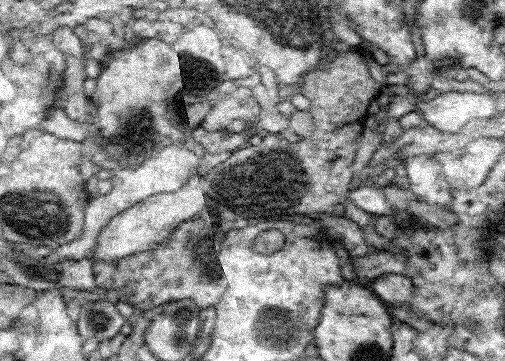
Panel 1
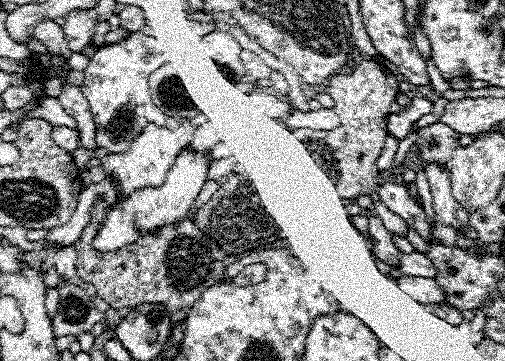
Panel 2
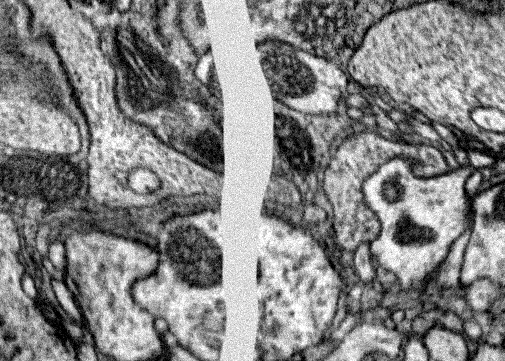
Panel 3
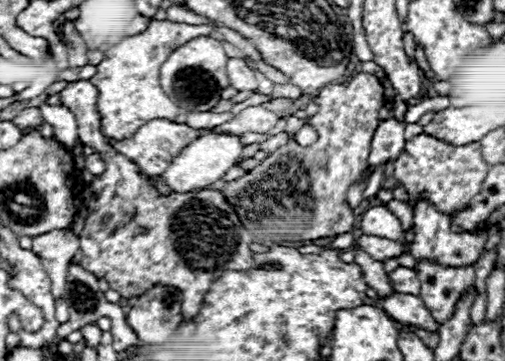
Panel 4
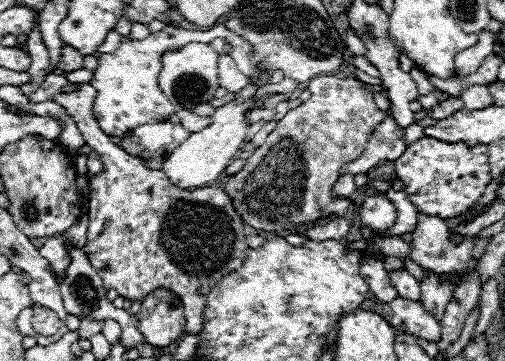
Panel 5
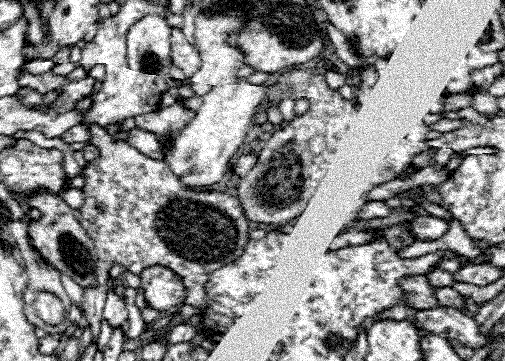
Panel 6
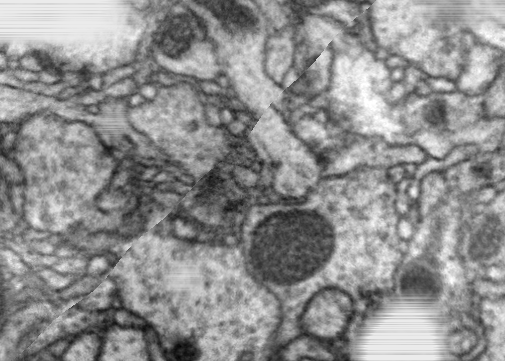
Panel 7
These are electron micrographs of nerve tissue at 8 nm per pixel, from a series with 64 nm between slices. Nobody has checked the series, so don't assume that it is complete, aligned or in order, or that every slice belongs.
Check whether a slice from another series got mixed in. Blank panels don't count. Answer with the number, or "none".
3

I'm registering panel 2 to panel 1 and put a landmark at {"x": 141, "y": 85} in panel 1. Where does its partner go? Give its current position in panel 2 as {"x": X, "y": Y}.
{"x": 126, "y": 75}

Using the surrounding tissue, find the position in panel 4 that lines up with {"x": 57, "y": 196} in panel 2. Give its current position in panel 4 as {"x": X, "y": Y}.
{"x": 56, "y": 197}

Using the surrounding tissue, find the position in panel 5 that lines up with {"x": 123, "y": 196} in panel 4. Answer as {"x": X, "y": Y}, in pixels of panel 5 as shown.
{"x": 121, "y": 199}

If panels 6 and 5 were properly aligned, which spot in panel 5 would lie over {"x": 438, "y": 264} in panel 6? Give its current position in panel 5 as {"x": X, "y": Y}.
{"x": 397, "y": 251}

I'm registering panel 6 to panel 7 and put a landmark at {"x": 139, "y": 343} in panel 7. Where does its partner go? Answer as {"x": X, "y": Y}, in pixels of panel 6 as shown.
{"x": 379, "y": 335}

